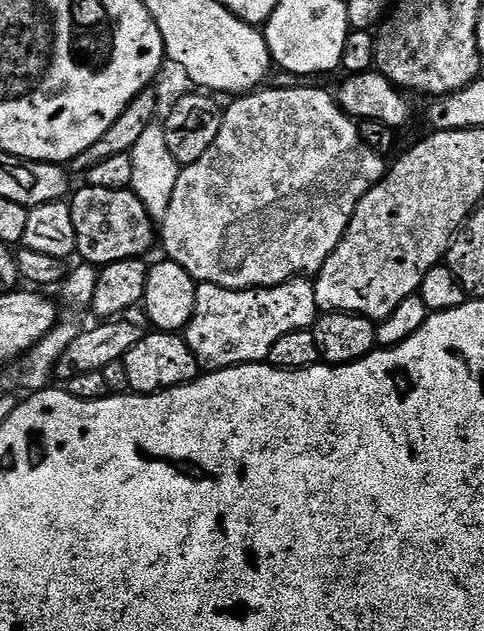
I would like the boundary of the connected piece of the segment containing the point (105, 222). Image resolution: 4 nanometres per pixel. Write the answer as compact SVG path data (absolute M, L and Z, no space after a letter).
M83 186L83 189L73 196L69 203L73 214L73 230L77 230L75 251L82 263L102 266L118 260L143 258L154 244L156 247L156 225L134 192L126 188L105 190Z

